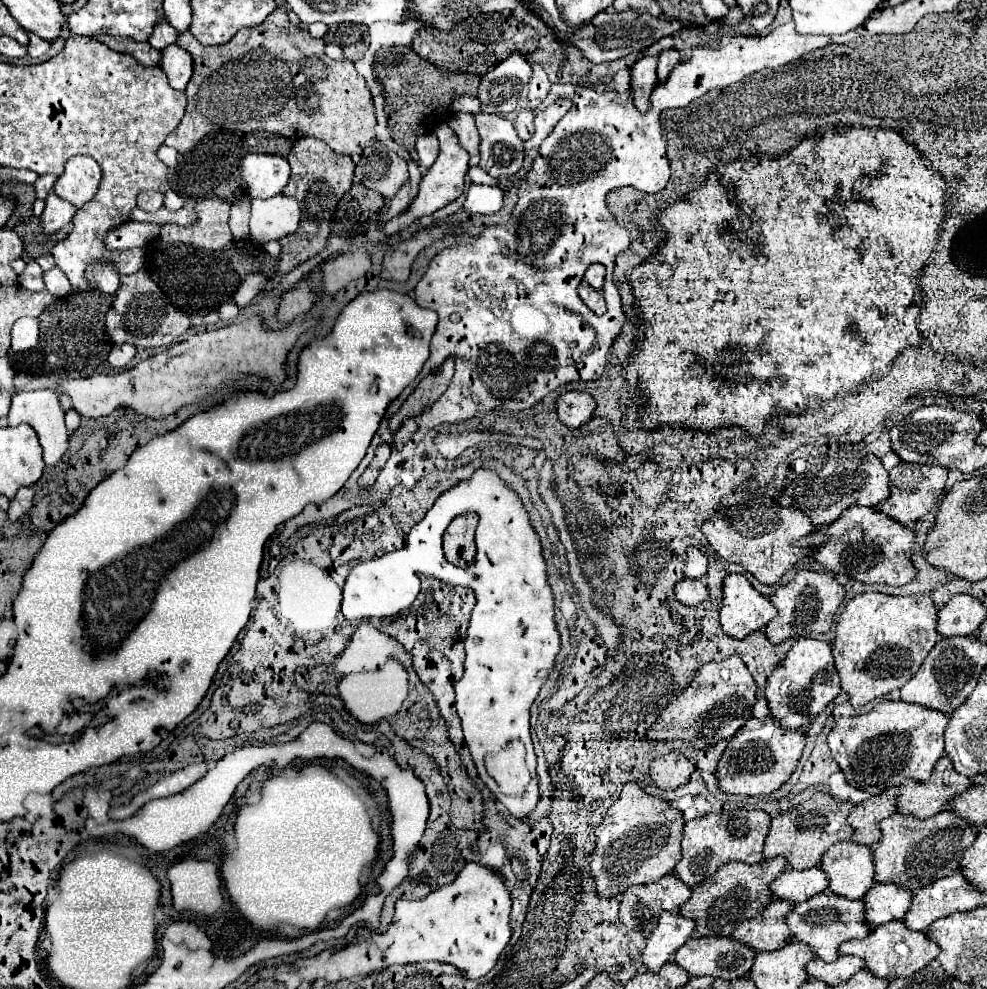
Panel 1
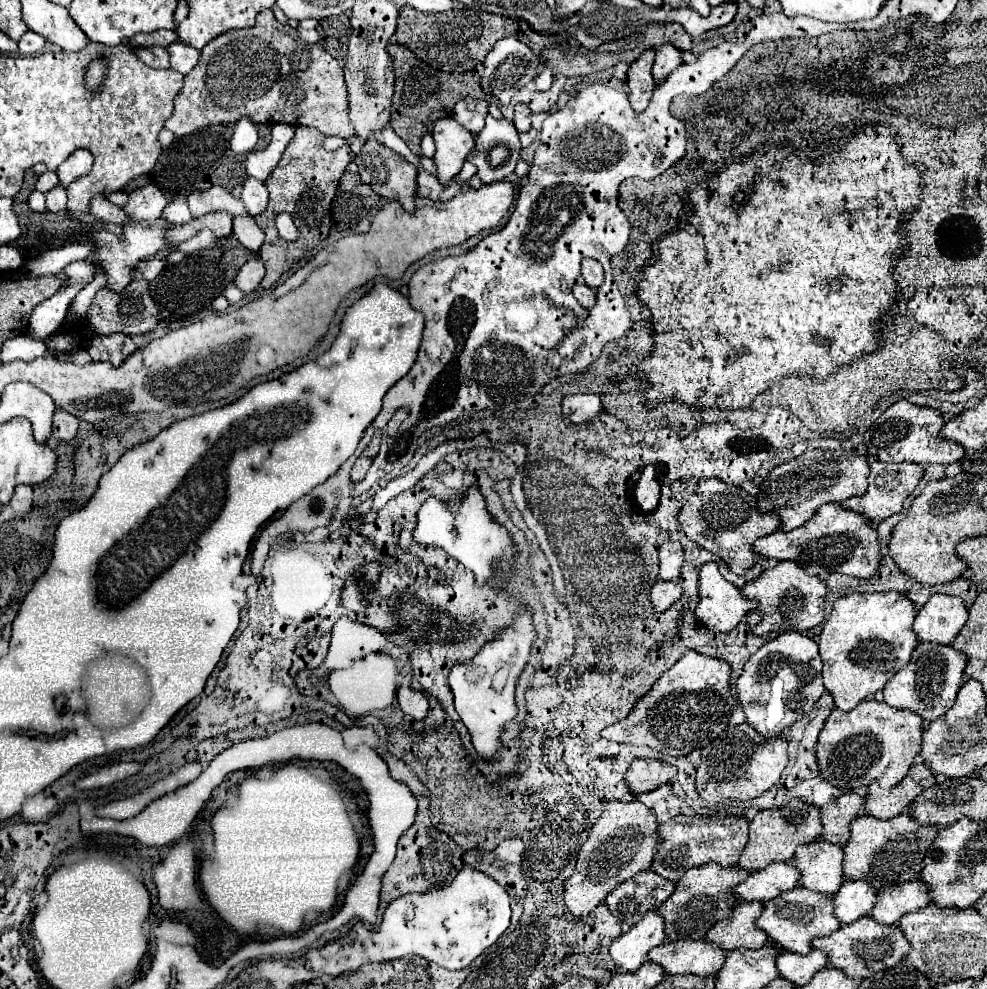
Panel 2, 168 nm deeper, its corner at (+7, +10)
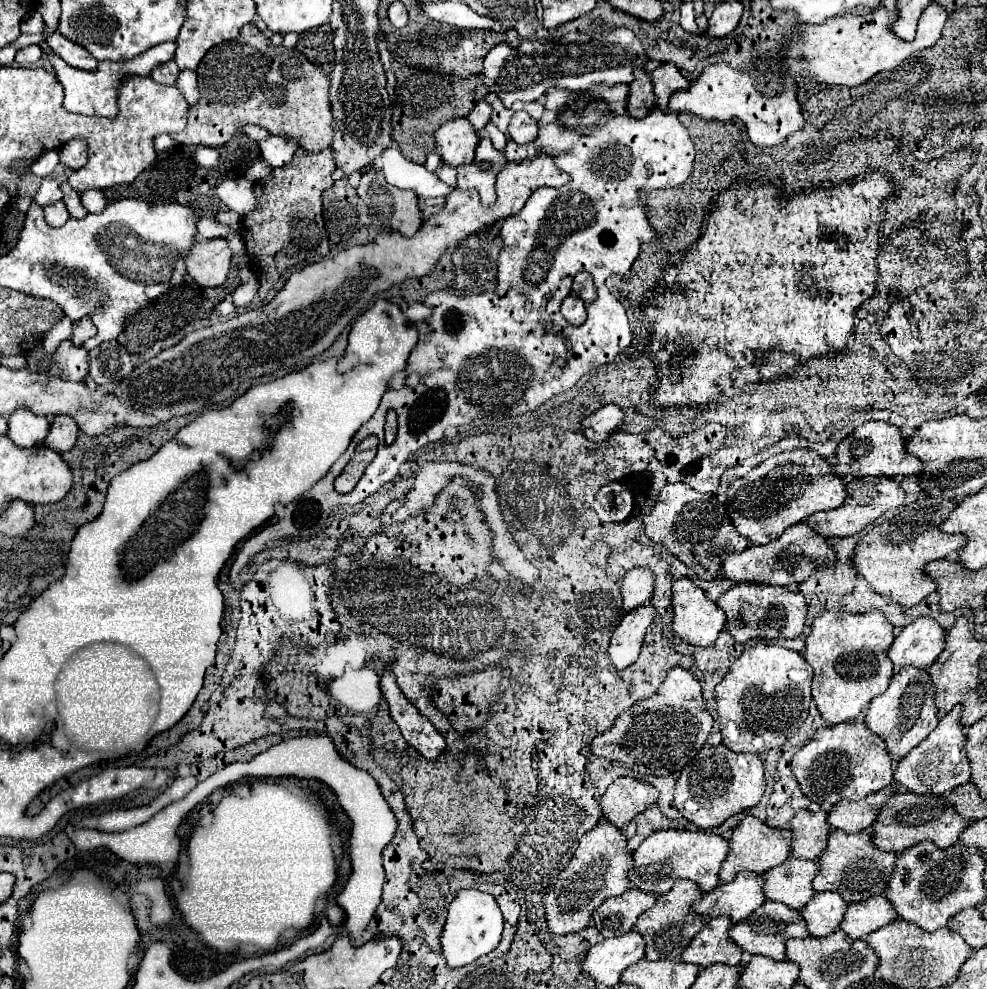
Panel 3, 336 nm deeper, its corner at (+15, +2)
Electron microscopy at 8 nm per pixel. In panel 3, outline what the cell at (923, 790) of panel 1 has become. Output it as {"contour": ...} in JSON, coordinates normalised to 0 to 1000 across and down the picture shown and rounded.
{"contour":[[[896,797],[892,801],[877,805],[871,811],[851,809],[843,815],[843,819],[839,823],[839,833],[843,837],[855,839],[859,843],[867,843],[871,839],[877,839],[886,833],[888,821],[892,821],[892,813],[896,813],[904,803],[908,803],[906,797]]]}

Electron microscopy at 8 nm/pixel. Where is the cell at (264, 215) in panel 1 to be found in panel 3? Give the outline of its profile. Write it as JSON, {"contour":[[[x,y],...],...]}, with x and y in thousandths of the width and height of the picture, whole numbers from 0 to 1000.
{"contour":[[[239,180],[239,182],[225,182],[219,188],[219,198],[223,200],[225,206],[229,206],[233,212],[241,216],[251,216],[253,212],[259,210],[259,198],[255,192],[255,184],[249,180]]]}

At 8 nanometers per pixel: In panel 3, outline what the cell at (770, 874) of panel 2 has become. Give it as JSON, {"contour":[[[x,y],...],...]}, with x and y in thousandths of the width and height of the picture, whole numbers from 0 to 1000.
{"contour":[[[750,882],[742,892],[729,892],[721,902],[705,910],[703,922],[713,928],[738,926],[742,934],[754,930],[774,914],[774,888],[764,882]]]}

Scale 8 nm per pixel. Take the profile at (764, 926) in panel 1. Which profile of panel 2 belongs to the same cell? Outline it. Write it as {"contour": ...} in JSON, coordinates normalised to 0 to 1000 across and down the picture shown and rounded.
{"contour":[[[752,912],[744,918],[744,922],[736,928],[729,930],[725,936],[721,936],[715,944],[717,952],[725,952],[734,961],[744,961],[744,959],[760,959],[768,961],[776,954],[778,944],[770,942],[766,938],[766,928],[774,922],[772,912]]]}

